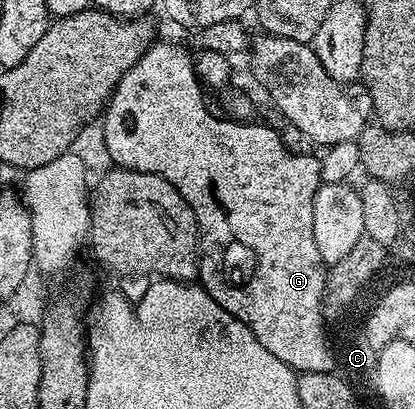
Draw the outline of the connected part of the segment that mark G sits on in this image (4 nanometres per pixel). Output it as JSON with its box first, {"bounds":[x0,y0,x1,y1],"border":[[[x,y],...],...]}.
{"bounds":[102,41,326,372],"border":[[[153,41],[148,51],[138,60],[138,64],[134,64],[134,68],[130,68],[130,72],[126,72],[126,76],[122,76],[122,80],[116,86],[116,91],[112,93],[108,105],[102,111],[104,146],[108,149],[109,156],[116,161],[113,163],[117,167],[157,174],[170,180],[170,184],[174,184],[174,188],[184,197],[186,204],[190,204],[196,217],[198,249],[200,251],[199,285],[203,286],[204,291],[210,296],[214,296],[214,300],[218,300],[218,304],[222,304],[222,308],[226,308],[226,312],[230,312],[230,316],[242,320],[242,324],[246,324],[246,328],[250,328],[250,332],[254,332],[254,336],[258,336],[258,344],[262,344],[262,348],[266,348],[266,352],[278,356],[278,360],[282,360],[282,364],[299,372],[302,368],[316,364],[316,354],[314,354],[316,324],[312,322],[310,314],[316,310],[316,302],[325,293],[326,267],[322,255],[318,252],[318,244],[314,244],[314,235],[312,234],[314,230],[314,196],[322,185],[320,179],[321,159],[316,156],[311,158],[308,154],[291,154],[284,147],[283,140],[268,126],[251,126],[252,122],[248,120],[229,120],[230,122],[227,122],[226,119],[211,114],[207,104],[204,103],[204,94],[200,88],[202,89],[201,77],[196,71],[193,55],[188,55],[187,48],[179,46],[176,42]]]}

